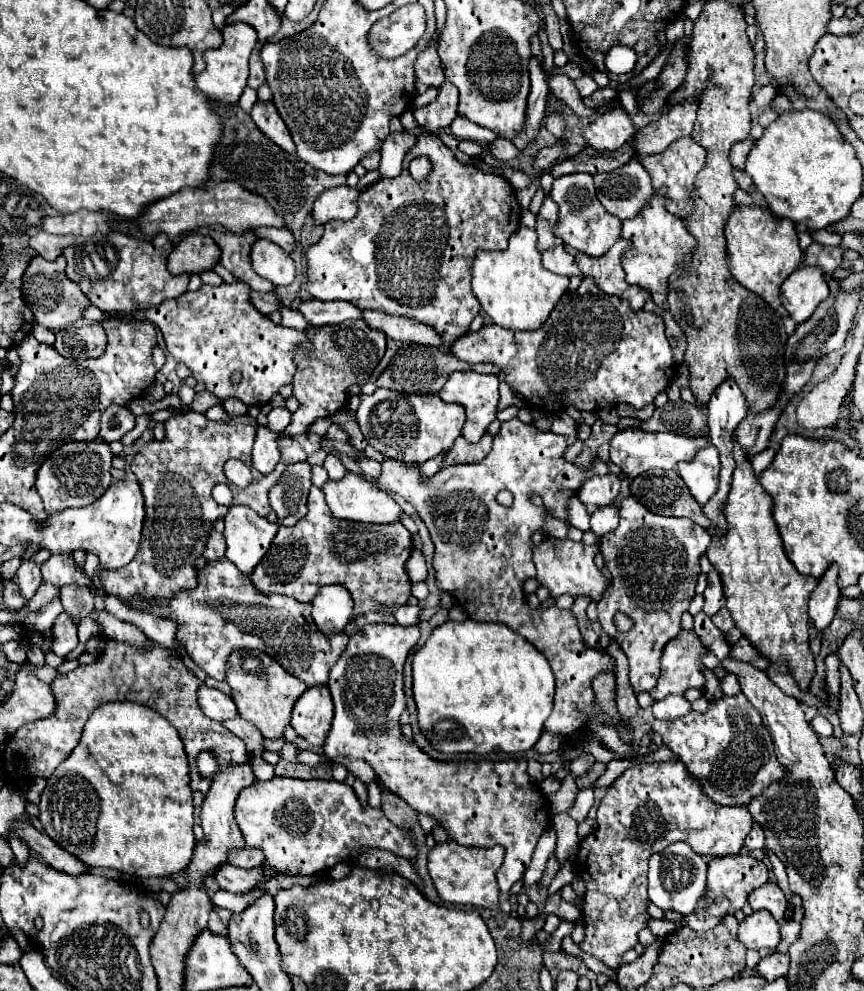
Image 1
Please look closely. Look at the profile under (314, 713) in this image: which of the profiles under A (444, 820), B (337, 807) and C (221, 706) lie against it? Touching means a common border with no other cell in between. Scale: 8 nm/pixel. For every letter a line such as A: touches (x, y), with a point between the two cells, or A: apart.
A: touches (333, 714)
B: apart
C: apart

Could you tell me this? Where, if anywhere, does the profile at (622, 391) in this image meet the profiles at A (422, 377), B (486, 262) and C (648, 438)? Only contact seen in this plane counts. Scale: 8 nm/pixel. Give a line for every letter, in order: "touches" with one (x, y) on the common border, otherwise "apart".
A: touches (458, 357)
B: touches (531, 329)
C: apart

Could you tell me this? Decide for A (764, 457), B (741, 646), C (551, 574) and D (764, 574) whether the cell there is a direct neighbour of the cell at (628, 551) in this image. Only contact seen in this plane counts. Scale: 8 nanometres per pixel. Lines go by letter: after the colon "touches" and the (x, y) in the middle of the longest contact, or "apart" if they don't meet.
A: apart
B: apart
C: touches (605, 594)
D: touches (709, 544)

